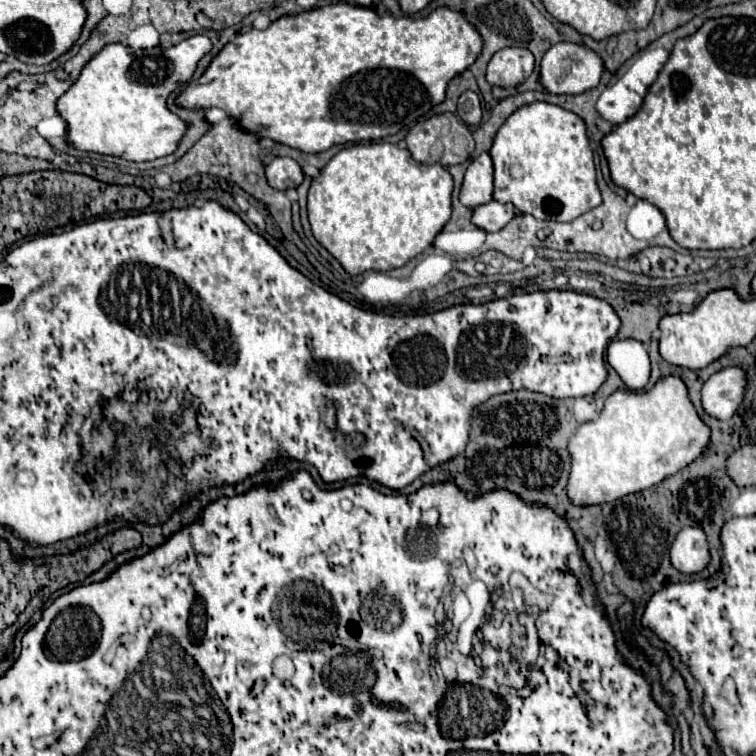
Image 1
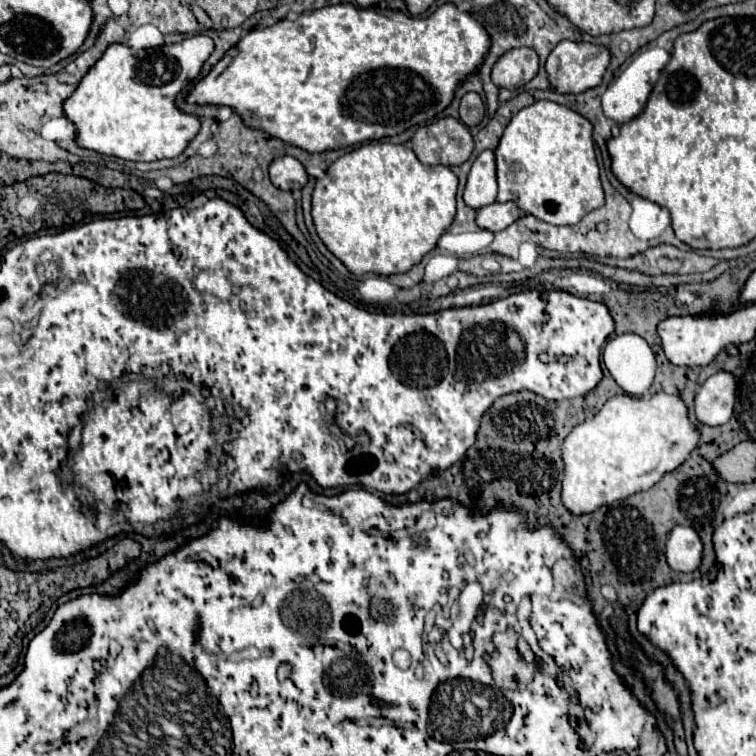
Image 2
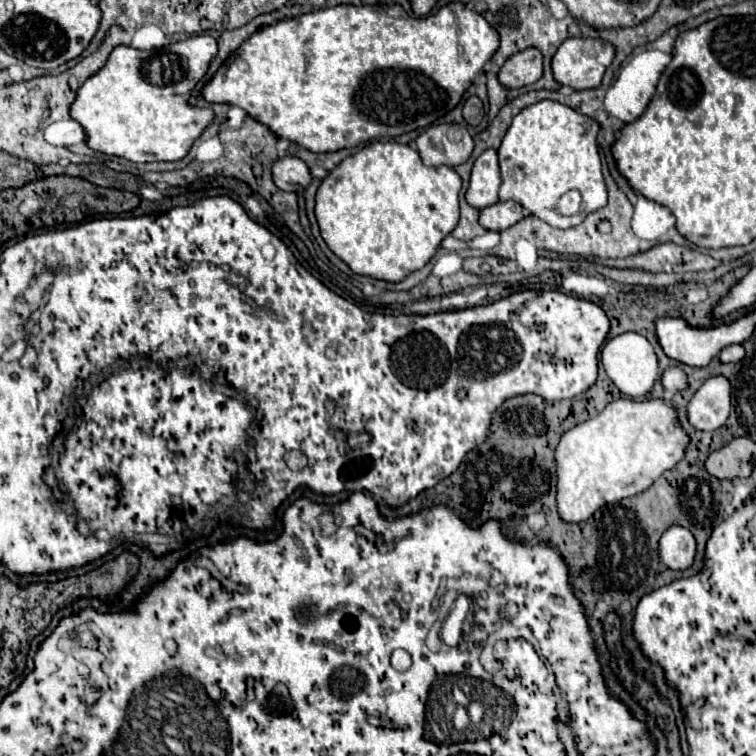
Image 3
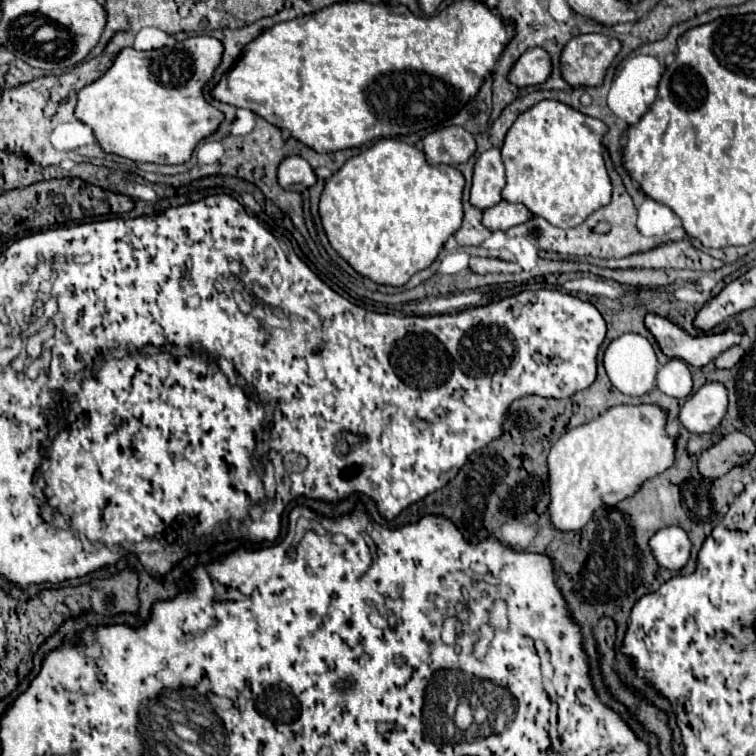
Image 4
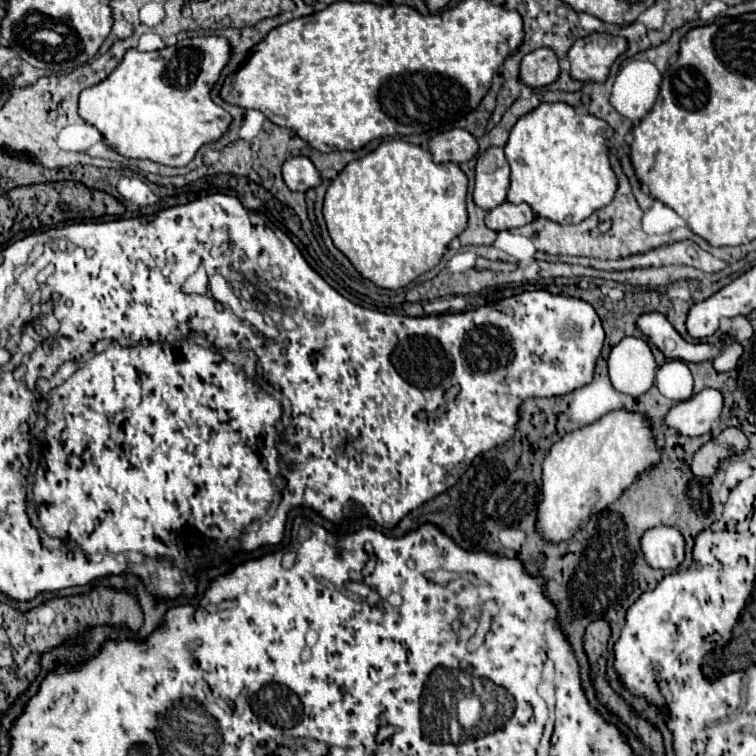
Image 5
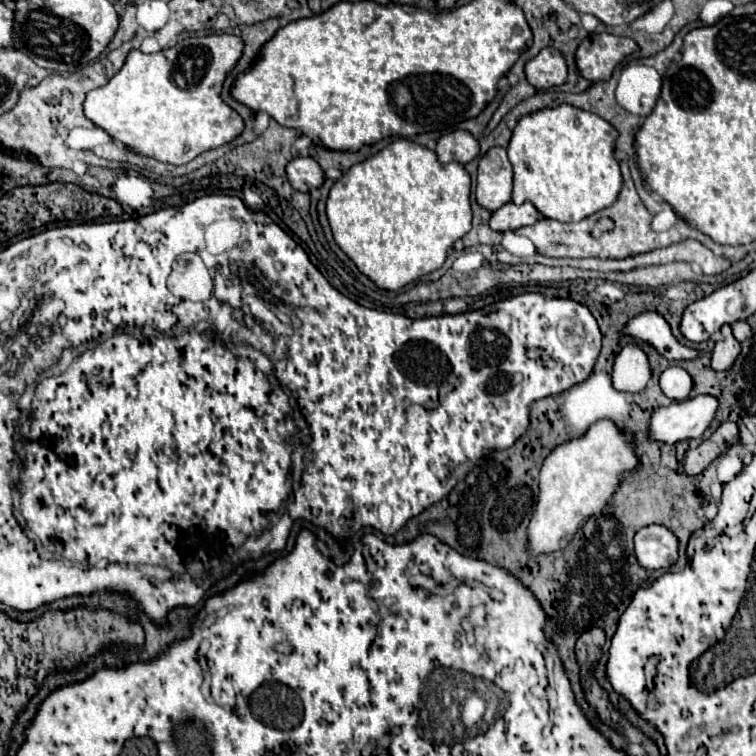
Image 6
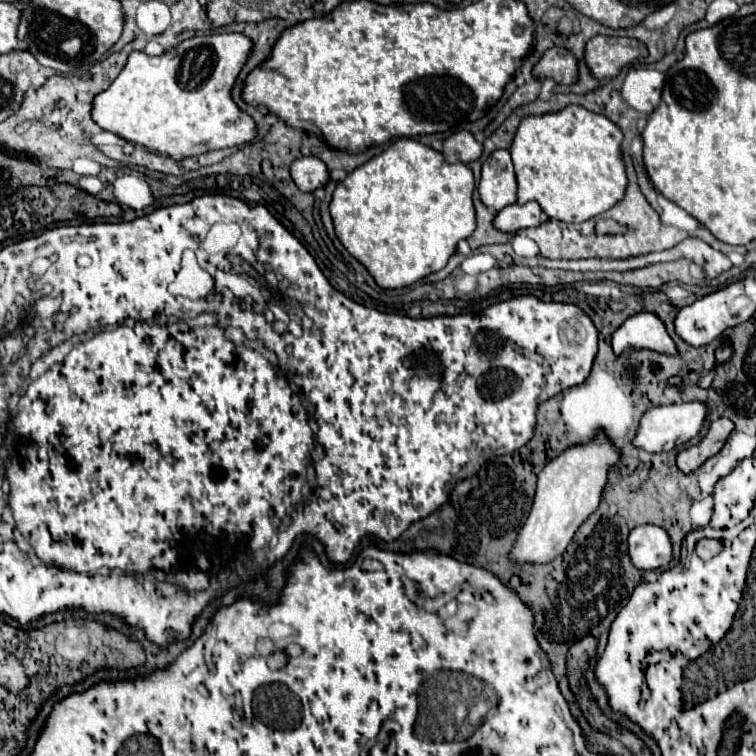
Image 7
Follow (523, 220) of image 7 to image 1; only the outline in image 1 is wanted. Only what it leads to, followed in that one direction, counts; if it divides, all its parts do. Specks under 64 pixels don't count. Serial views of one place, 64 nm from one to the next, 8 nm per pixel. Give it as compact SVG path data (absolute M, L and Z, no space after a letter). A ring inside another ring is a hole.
M490 200L490 202L474 208L472 224L486 232L496 232L496 230L504 228L512 218L514 218L512 204L500 204L496 200Z

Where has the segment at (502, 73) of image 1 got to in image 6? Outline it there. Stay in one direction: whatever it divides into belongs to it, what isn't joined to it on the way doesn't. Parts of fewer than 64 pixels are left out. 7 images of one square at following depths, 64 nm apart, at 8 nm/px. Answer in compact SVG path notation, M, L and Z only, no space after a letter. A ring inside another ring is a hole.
M556 48L540 50L538 56L528 60L528 64L524 66L526 80L538 90L562 84L566 80L566 70L566 60Z

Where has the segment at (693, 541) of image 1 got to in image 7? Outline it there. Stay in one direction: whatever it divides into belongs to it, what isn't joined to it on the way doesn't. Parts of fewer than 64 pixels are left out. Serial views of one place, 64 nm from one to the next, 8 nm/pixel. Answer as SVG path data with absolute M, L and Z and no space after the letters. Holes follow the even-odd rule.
M646 524L638 526L628 536L630 560L640 570L664 570L672 562L672 542L664 528Z

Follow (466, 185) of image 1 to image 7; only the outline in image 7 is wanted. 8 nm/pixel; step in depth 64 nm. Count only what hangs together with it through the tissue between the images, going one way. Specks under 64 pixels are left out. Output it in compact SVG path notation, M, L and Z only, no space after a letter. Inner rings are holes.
M494 150L482 164L478 194L482 204L492 208L492 212L498 212L504 206L516 202L514 168L508 150Z

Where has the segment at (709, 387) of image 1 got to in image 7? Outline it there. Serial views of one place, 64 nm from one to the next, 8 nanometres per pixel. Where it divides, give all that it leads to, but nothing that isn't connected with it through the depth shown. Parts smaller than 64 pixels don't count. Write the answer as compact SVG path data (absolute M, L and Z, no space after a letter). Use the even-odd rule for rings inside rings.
M700 400L678 402L678 404L668 404L668 406L654 406L642 416L638 434L634 438L634 446L638 446L640 450L646 450L646 452L652 452L652 454L662 452L662 450L672 450L672 448L688 442L690 438L698 436L706 416L708 416L708 406Z

